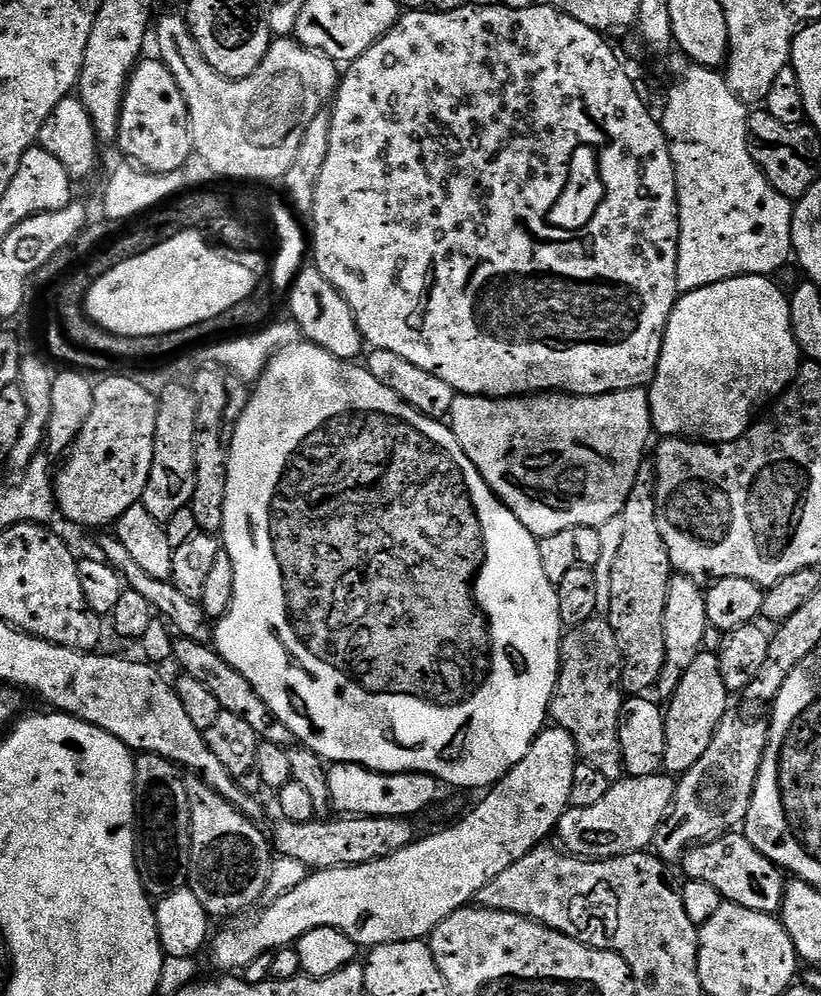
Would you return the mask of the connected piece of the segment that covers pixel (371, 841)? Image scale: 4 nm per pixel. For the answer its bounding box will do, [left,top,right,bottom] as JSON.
[274,816,412,870]

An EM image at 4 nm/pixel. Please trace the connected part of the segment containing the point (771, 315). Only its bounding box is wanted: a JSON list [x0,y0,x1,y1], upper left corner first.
[647,276,802,444]

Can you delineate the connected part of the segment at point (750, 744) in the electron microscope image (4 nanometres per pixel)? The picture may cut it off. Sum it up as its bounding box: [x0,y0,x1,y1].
[651,714,770,862]

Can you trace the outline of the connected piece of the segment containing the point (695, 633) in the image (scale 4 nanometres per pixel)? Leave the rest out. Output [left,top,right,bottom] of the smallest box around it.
[654,575,710,701]

